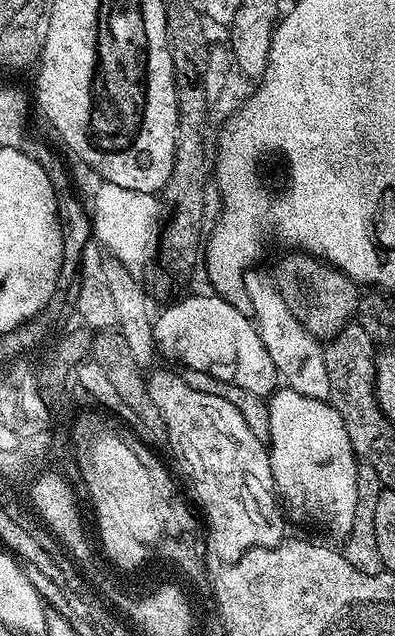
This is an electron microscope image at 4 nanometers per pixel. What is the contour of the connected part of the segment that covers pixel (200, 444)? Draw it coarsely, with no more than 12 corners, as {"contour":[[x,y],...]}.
{"contour":[[154,369],[149,400],[228,564],[277,546],[266,443],[235,404]]}

